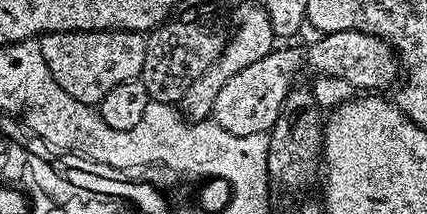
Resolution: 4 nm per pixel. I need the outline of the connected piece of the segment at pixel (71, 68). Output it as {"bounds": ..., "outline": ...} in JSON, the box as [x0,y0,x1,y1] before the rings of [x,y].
{"bounds":[38,29,146,106],"outline":[[[90,29],[89,31],[61,31],[60,33],[44,33],[38,38],[41,47],[41,55],[45,55],[45,67],[49,67],[53,79],[57,79],[57,84],[63,88],[69,95],[73,95],[73,99],[77,99],[86,105],[98,106],[101,99],[105,99],[105,95],[109,95],[109,91],[113,91],[113,87],[117,87],[117,83],[125,83],[126,81],[134,81],[140,76],[145,67],[145,43],[146,36],[141,33],[134,33],[128,29]]]}

